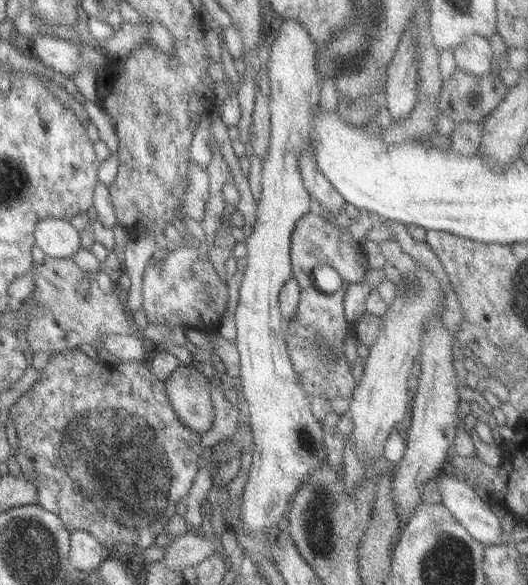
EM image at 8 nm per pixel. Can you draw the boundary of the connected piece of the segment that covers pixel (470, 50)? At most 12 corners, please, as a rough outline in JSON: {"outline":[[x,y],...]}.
{"outline":[[471,34],[453,48],[457,68],[475,78],[490,73],[487,38]]}

